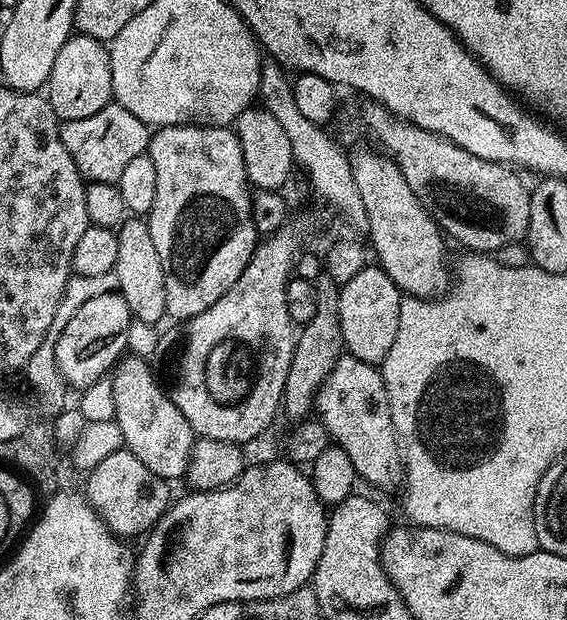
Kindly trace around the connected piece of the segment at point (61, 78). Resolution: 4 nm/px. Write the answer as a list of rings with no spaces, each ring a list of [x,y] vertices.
[[[72,35],[65,47],[61,47],[61,52],[53,63],[53,71],[45,86],[45,93],[60,122],[97,115],[101,107],[112,104],[111,55],[108,46],[92,37]]]

